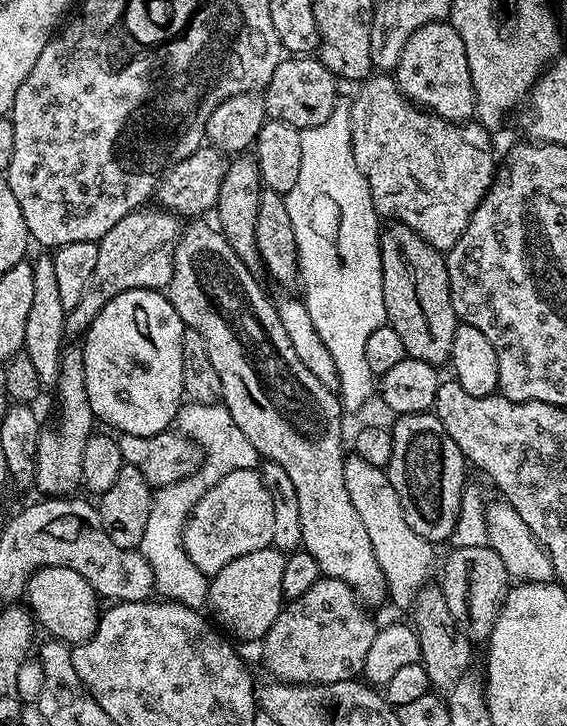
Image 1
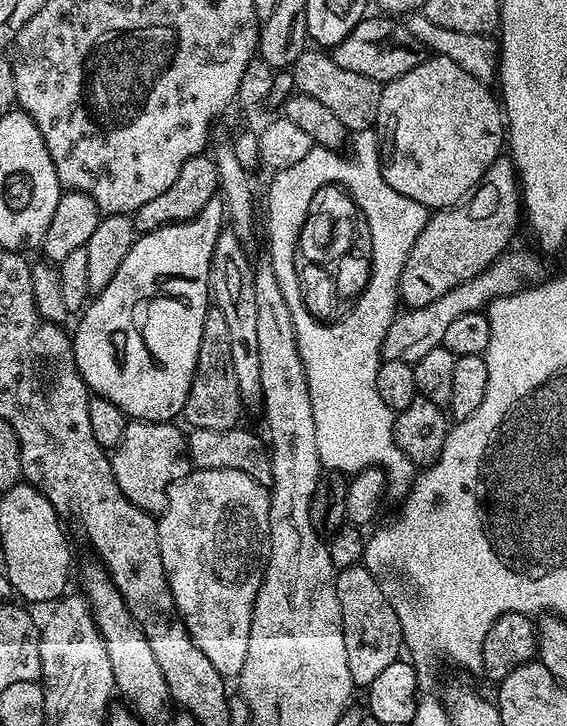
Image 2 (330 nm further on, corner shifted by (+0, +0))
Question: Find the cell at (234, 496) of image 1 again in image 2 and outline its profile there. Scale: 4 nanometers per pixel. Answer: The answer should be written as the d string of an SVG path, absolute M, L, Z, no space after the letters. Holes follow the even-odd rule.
M197 468L172 485L168 505L164 512L159 513L156 529L164 573L194 646L210 658L218 674L226 678L239 677L242 664L246 662L246 648L250 646L252 611L264 581L272 541L269 489L250 478L250 474L242 474L242 470Z

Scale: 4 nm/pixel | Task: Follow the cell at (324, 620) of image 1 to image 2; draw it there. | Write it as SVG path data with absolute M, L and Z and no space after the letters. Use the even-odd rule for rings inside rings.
M357 566L342 568L336 574L336 597L342 614L342 626L346 638L346 662L350 662L350 678L357 689L367 689L381 670L390 662L401 659L404 635L398 614L392 601L384 593L384 585L377 573Z

